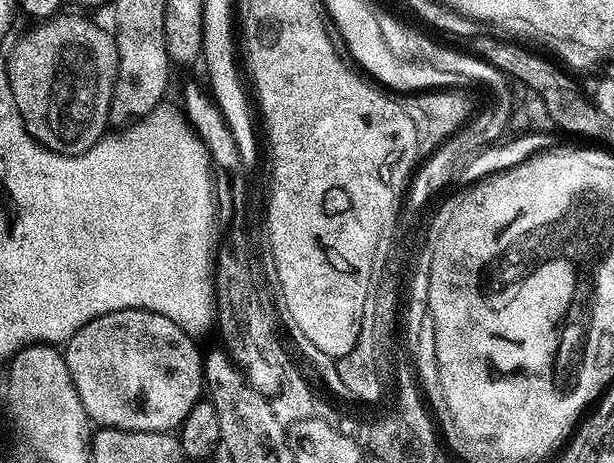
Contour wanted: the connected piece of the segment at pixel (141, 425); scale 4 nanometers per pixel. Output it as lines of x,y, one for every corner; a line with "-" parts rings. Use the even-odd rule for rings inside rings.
141,308
89,320
65,343
69,376
73,376
73,388
81,396
88,419
116,430
178,431
205,390
203,359
195,342
169,316

